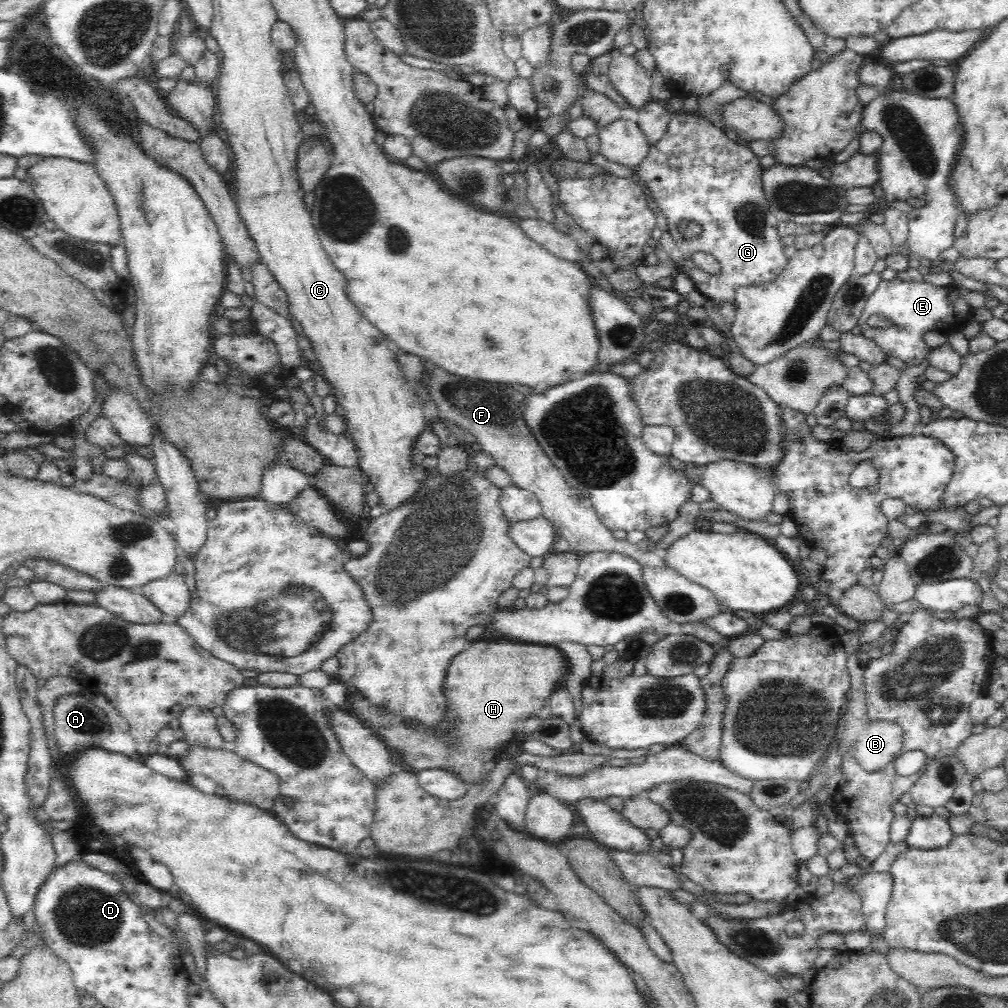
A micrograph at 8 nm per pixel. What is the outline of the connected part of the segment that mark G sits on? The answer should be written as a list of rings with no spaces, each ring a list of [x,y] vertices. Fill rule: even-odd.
[[[683,111],[671,117],[666,134],[649,148],[646,158],[637,168],[640,182],[657,203],[660,214],[667,218],[669,232],[682,252],[683,272],[694,282],[695,290],[717,303],[724,300],[734,302],[737,288],[774,280],[787,263],[776,229],[779,220],[770,212],[764,192],[764,167],[759,158],[760,156],[752,151],[751,144],[738,141],[725,128],[717,128],[706,119],[694,113],[688,115]],[[682,223],[700,225],[700,234],[692,238],[683,236],[679,229]],[[697,252],[706,252],[711,257],[714,264],[711,271],[698,268],[693,263],[692,256]]]

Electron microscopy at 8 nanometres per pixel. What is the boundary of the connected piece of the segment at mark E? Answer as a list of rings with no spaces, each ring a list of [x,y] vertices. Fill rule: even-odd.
[[[896,277],[892,281],[881,280],[876,292],[868,297],[863,313],[859,318],[858,328],[862,331],[861,336],[872,340],[887,357],[898,358],[910,365],[921,365],[925,362],[925,357],[929,352],[929,347],[923,340],[925,332],[937,330],[941,334],[951,334],[962,328],[962,320],[970,318],[973,314],[973,308],[966,303],[966,300],[958,293],[958,287],[954,285],[935,286],[929,282],[904,282]],[[878,315],[882,317],[884,325],[882,327],[870,327],[868,319],[871,316]]]

